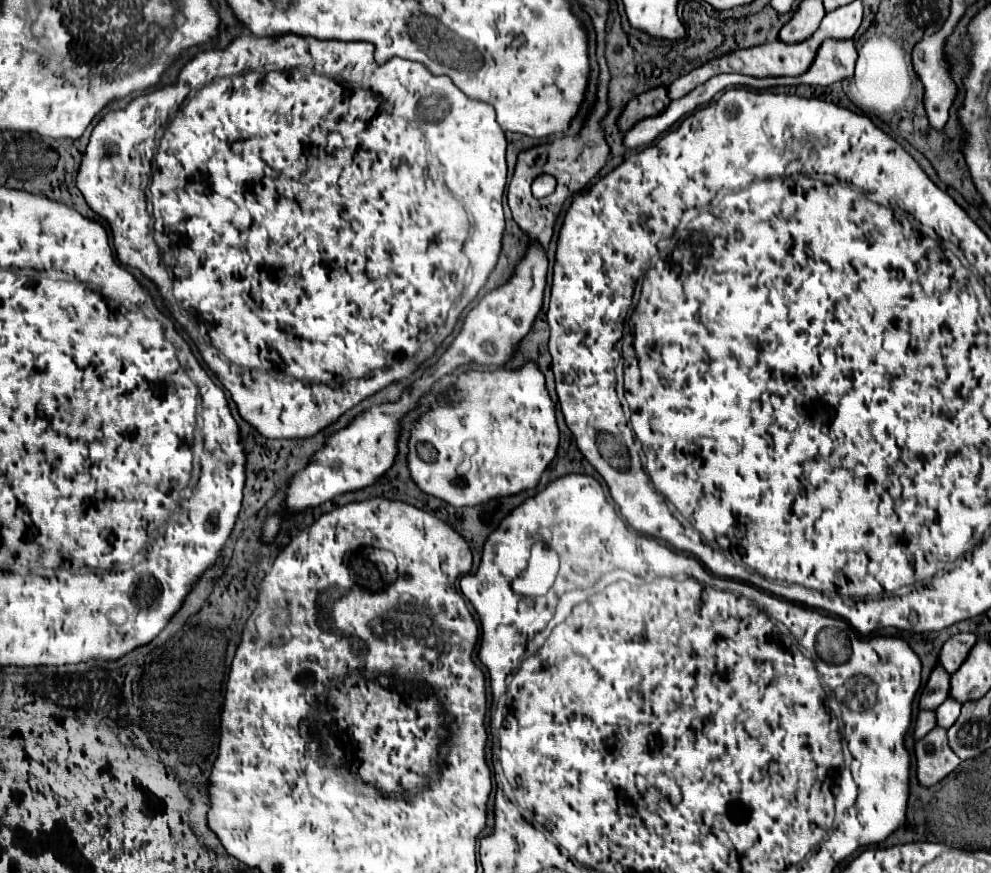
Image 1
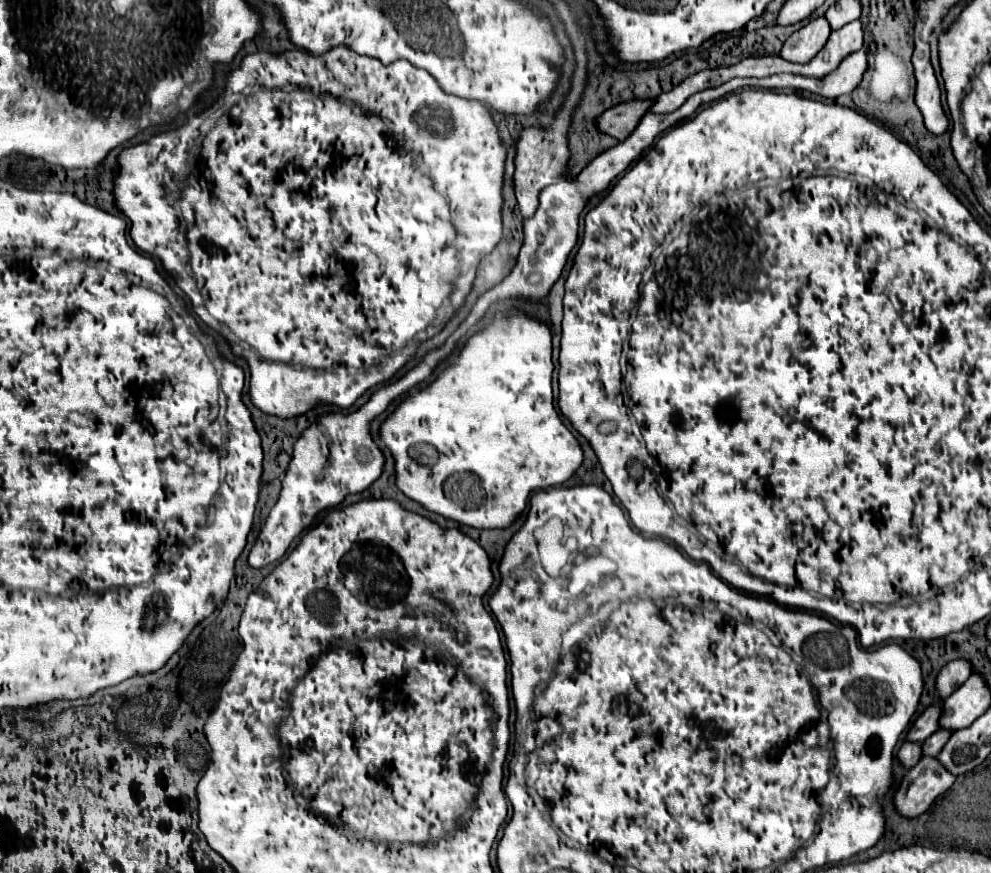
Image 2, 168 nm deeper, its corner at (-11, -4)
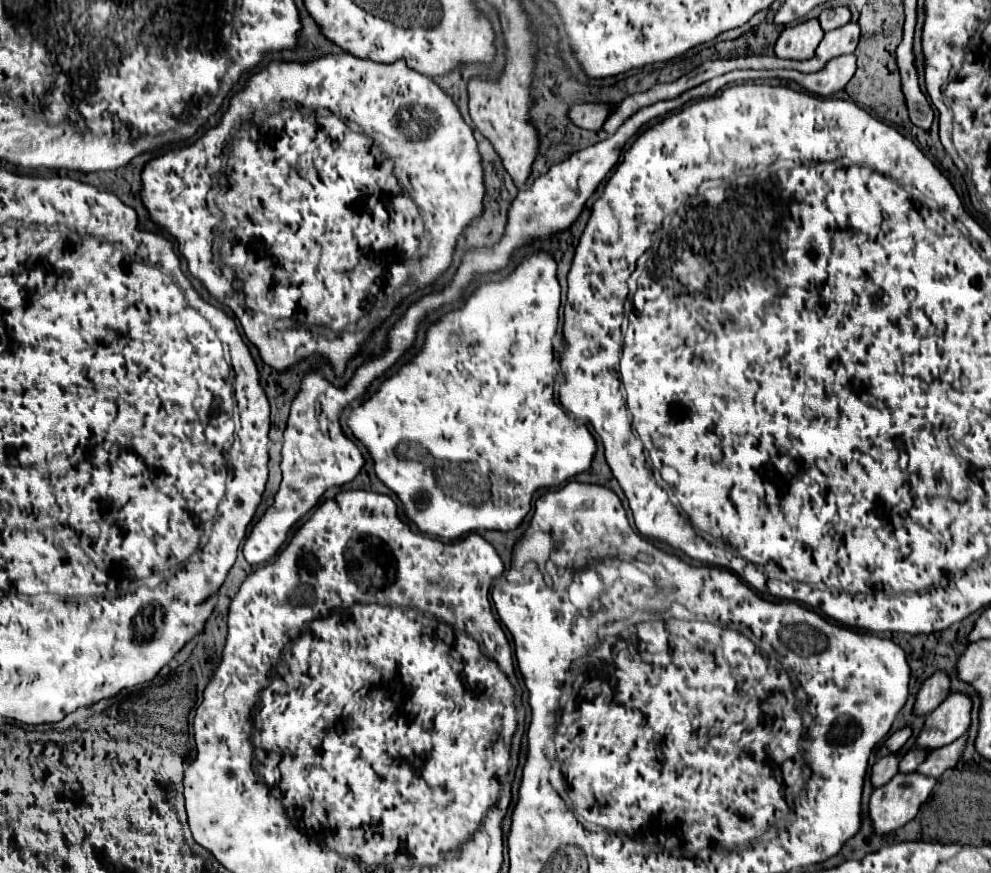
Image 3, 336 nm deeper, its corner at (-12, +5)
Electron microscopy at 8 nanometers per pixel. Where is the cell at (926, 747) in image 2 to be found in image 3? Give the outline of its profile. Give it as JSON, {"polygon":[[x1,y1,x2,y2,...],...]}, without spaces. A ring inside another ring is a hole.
{"polygon":[[913,747,911,751,907,751,907,753,903,755,901,765,899,765,899,771,901,771,901,773,911,773,911,771,915,771,915,769,925,761,925,757,927,757,927,751,925,751,925,749]]}

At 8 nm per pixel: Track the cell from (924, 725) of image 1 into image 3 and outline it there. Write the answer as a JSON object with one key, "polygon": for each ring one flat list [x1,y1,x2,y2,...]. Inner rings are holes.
{"polygon":[[887,753,885,757,881,757,873,769,871,769,871,781,873,781,873,787,881,787,885,785,893,775,897,775,897,765,901,761,901,755,899,753]]}

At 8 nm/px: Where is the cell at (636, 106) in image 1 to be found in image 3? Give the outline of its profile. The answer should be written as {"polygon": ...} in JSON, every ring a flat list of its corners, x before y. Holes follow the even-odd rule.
{"polygon":[[583,103,583,105,573,105,569,111,571,121,581,127,581,129,589,129,589,131,601,131,601,127,605,125,607,115,613,113,615,105,607,105,607,103]]}

